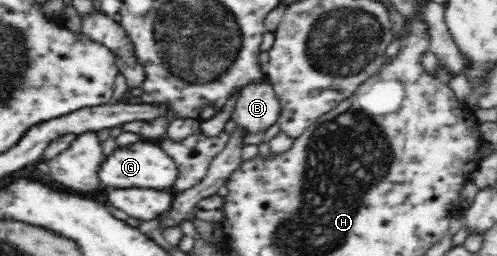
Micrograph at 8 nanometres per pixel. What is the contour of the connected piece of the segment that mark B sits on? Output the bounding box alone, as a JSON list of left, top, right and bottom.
[232,80,279,134]

